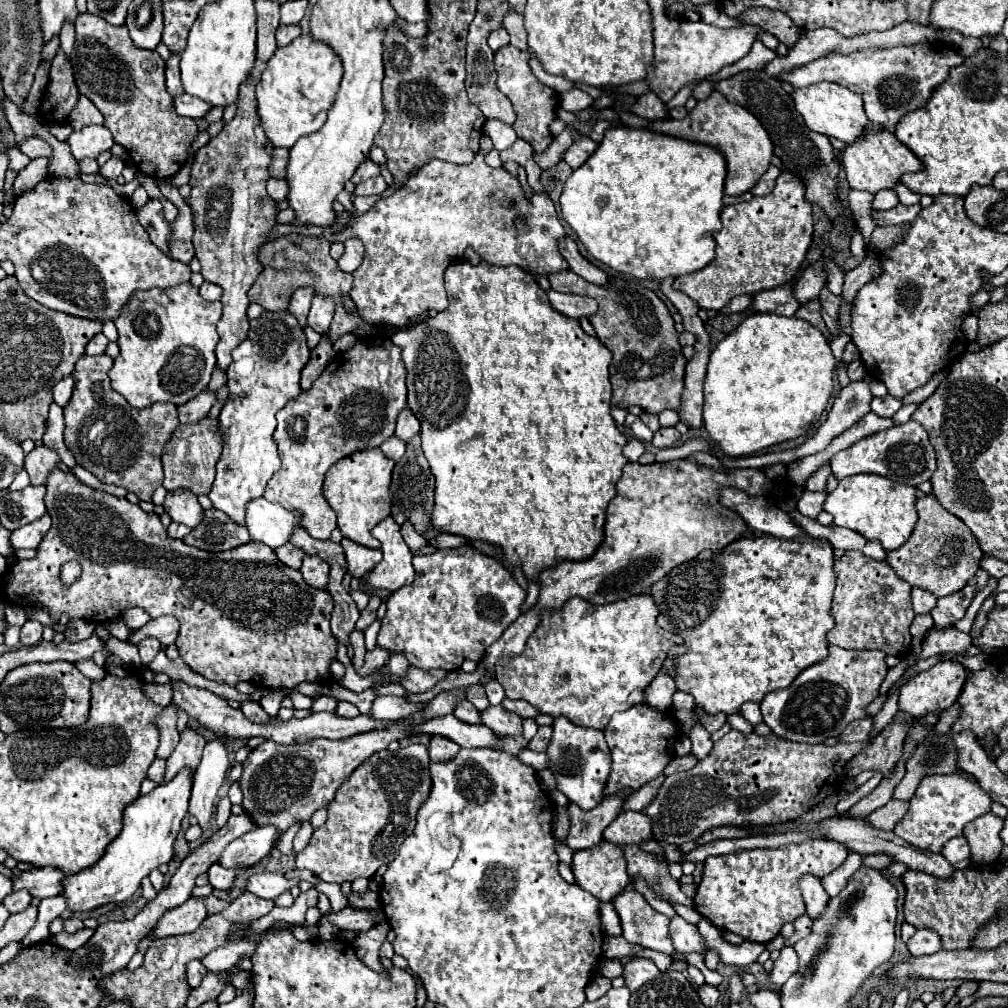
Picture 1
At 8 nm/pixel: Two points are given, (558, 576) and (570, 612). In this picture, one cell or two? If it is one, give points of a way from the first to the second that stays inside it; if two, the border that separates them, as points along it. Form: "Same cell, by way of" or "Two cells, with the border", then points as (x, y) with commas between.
Two cells, with the border (526, 644), (528, 638), (536, 631), (540, 623), (539, 613), (542, 610), (560, 609), (574, 596), (581, 596), (590, 604), (597, 605), (624, 600)

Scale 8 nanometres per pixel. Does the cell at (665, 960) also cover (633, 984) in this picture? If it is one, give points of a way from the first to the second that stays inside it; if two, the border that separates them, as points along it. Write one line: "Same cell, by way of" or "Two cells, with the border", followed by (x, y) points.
Two cells, with the border (635, 957), (651, 960), (658, 967), (658, 970), (661, 970), (661, 972)

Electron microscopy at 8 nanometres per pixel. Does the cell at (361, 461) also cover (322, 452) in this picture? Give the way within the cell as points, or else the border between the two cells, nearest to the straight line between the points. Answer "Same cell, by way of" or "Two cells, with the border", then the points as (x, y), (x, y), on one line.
Two cells, with the border (337, 527), (336, 513), (328, 504), (323, 493), (323, 485), (328, 468), (332, 464), (339, 462), (342, 458), (356, 453), (358, 450), (380, 447)

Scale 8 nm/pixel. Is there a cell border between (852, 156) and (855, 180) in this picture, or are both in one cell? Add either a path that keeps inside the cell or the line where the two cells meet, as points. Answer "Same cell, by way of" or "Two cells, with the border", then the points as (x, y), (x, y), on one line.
Same cell, by way of (853, 168)

